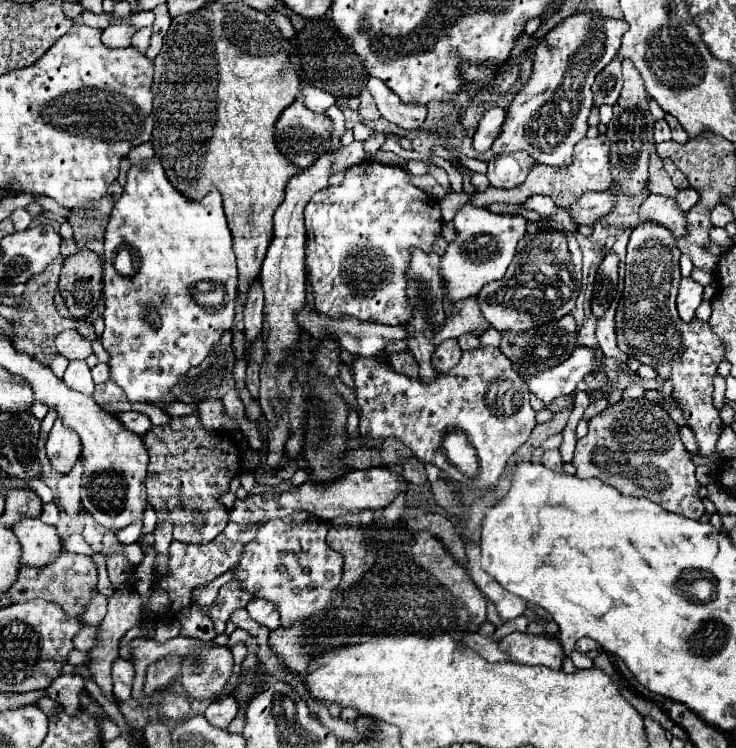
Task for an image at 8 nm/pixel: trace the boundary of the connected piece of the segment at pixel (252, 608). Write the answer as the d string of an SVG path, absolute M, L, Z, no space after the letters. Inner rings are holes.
M252 599L248 605L246 605L246 611L248 615L258 623L258 625L264 625L268 627L270 631L280 627L280 619L276 617L276 609L272 609L272 605L268 605L268 601L256 601Z

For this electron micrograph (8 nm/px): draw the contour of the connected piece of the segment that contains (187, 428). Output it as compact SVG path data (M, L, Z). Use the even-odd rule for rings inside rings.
M198 413L194 415L184 415L184 417L174 417L170 425L162 427L152 427L144 435L146 449L150 453L150 463L148 463L148 475L146 475L146 489L148 489L148 501L156 511L170 511L170 523L173 526L173 540L190 544L207 544L224 529L228 521L226 507L218 503L218 497L228 489L228 483L234 475L240 471L240 455L238 455L238 445L230 437L230 433L224 431L206 431L200 425ZM194 511L204 513L204 529L196 529L194 523Z

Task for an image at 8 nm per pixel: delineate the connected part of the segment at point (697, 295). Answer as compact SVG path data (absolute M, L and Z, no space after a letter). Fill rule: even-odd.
M690 277L682 279L680 281L680 289L678 289L678 301L676 301L680 319L682 321L690 321L700 303L702 303L702 285L692 281Z

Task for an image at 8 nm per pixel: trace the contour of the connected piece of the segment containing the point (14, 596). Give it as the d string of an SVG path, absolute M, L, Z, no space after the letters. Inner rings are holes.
M62 551L54 561L50 561L44 567L28 567L22 565L18 571L18 579L14 585L6 591L8 599L12 603L24 603L24 601L34 601L34 599L44 599L50 603L56 603L62 607L62 611L68 617L78 617L84 609L84 605L90 599L90 593L96 589L96 565L88 555L74 555Z

